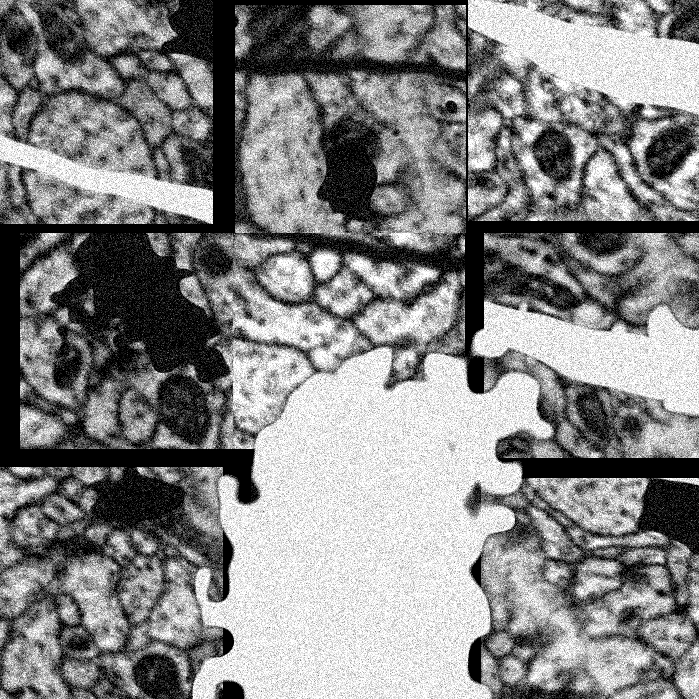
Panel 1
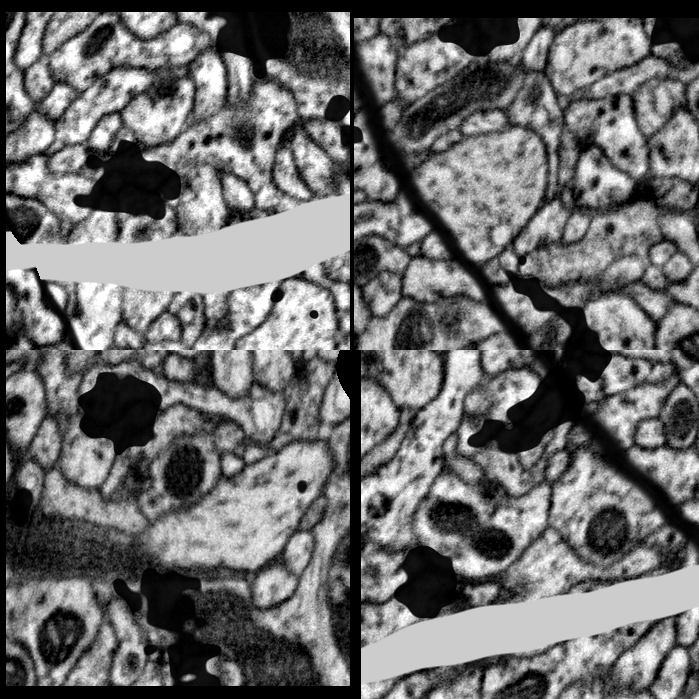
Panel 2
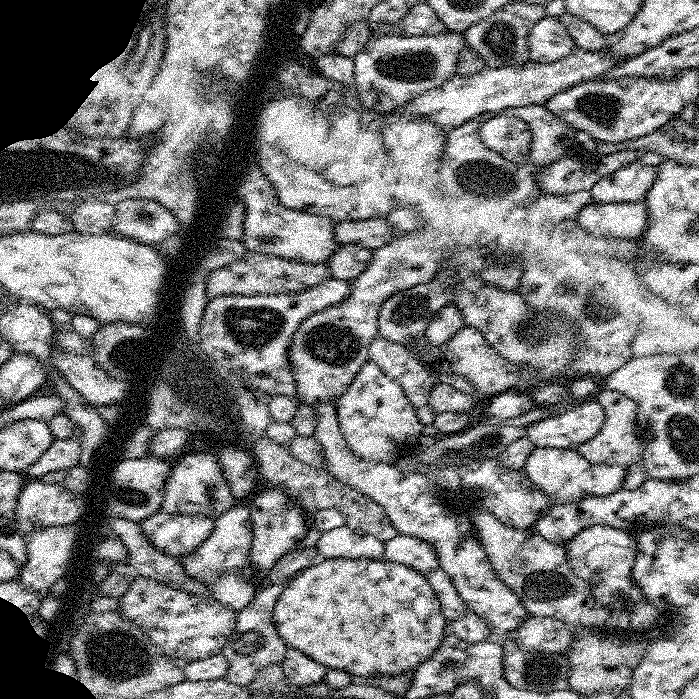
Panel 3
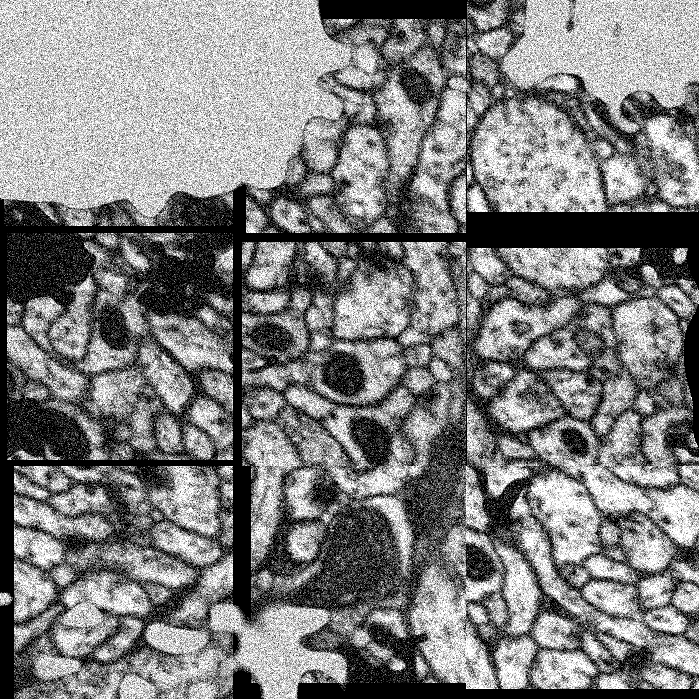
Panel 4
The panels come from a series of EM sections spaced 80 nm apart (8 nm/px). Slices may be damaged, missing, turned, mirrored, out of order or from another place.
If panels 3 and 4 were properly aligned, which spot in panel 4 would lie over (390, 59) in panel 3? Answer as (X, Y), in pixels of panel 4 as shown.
(69, 453)

